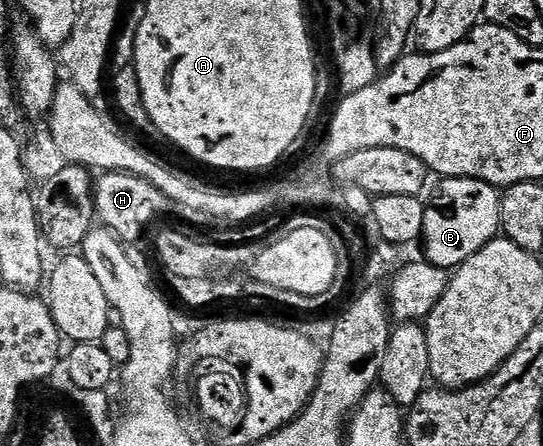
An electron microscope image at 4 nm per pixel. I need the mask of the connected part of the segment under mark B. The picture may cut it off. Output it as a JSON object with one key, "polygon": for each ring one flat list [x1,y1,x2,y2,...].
{"polygon":[[443,178,441,183,442,191,446,194,446,211,442,207,427,206,424,213,424,229,422,230,420,247,426,250,425,262,437,267,457,269,464,261,468,261,468,257,472,257,472,253,484,249,484,245,499,238,502,231,502,197,499,188,479,179]]}

